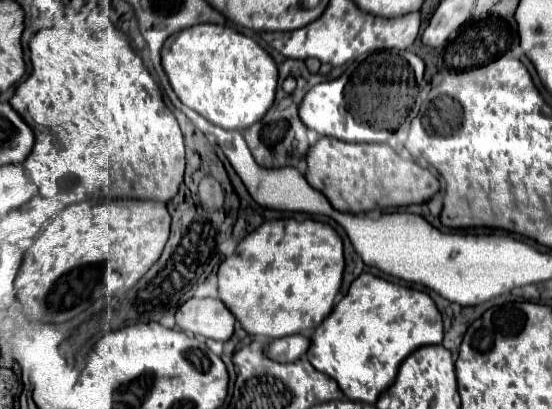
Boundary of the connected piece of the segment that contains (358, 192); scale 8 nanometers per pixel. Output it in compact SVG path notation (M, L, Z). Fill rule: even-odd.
M330 136L318 138L306 154L304 178L320 190L336 210L368 212L374 208L422 204L432 198L440 184L438 178L412 160L400 158L388 144L350 144Z

